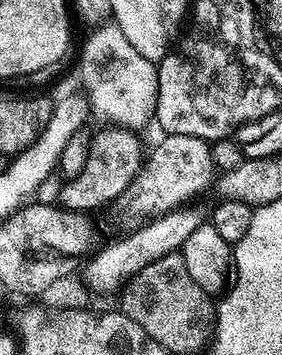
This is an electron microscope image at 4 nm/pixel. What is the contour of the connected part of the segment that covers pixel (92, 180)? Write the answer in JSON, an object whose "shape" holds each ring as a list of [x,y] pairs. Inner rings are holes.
{"shape":[[[109,124],[106,129],[100,129],[91,134],[86,155],[86,167],[77,177],[65,180],[60,186],[59,204],[65,210],[73,210],[79,214],[88,215],[91,209],[105,209],[130,187],[130,183],[140,174],[140,166],[144,164],[146,145],[140,142],[141,135],[131,128],[121,128]]]}

